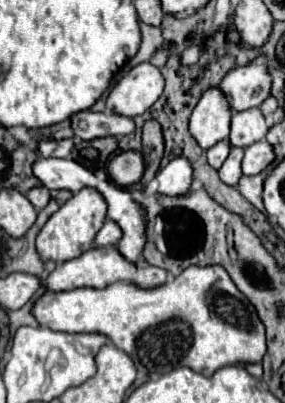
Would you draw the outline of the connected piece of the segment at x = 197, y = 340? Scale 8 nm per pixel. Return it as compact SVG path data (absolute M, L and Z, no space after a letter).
M190 266L172 282L166 282L152 290L142 290L128 282L114 282L104 290L76 288L66 292L46 290L32 308L40 326L58 332L100 332L108 336L126 354L132 354L134 366L144 374L166 374L174 368L186 366L204 376L212 376L216 370L230 364L254 364L262 362L266 354L266 328L258 318L258 312L250 300L234 286L232 278L222 266Z

